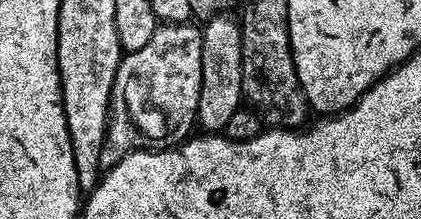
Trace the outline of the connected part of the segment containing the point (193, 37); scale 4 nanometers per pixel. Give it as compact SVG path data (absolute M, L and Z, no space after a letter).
M196 23L157 24L146 47L138 47L138 51L121 56L108 108L108 130L100 156L101 166L114 166L127 153L135 153L137 149L155 151L179 146L193 132L197 124L198 95L202 91L202 29L199 24L192 24Z

